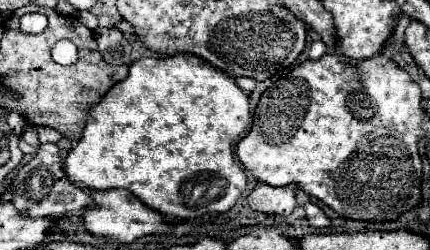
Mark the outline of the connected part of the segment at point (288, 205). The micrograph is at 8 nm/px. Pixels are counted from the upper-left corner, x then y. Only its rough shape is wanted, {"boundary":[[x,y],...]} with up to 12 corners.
{"boundary":[[257,183],[247,197],[253,211],[289,215],[297,187]]}

